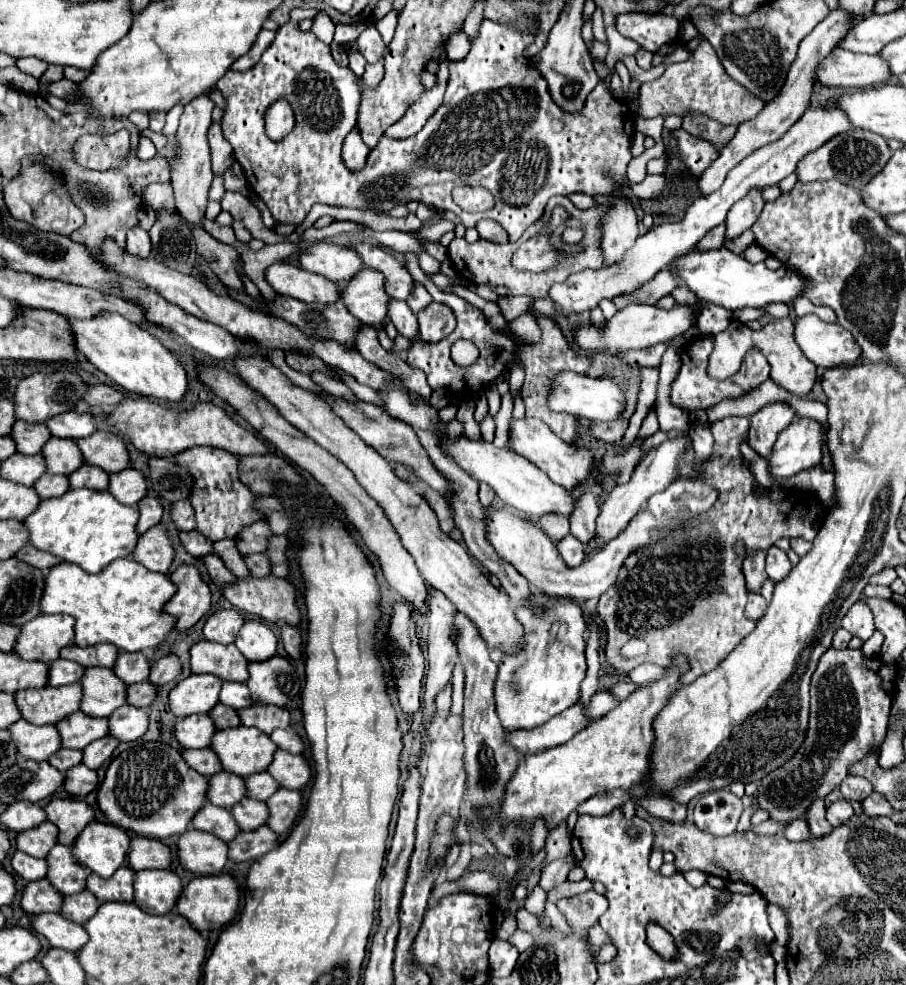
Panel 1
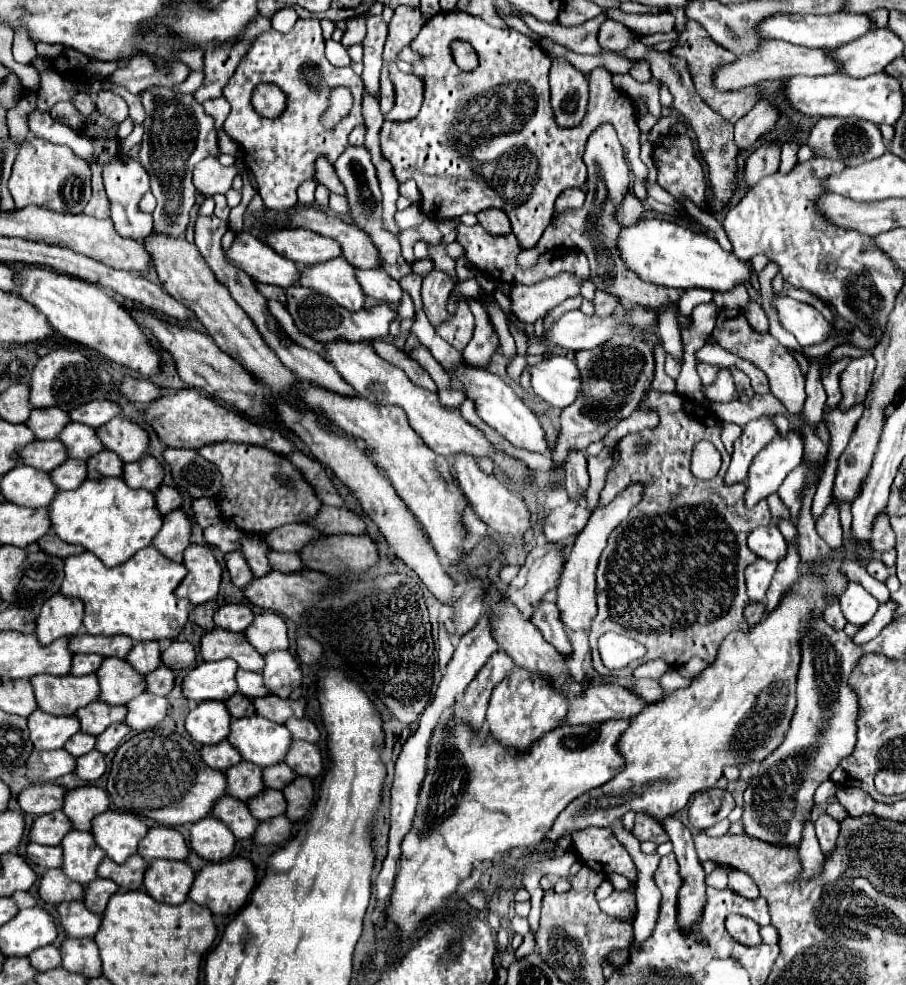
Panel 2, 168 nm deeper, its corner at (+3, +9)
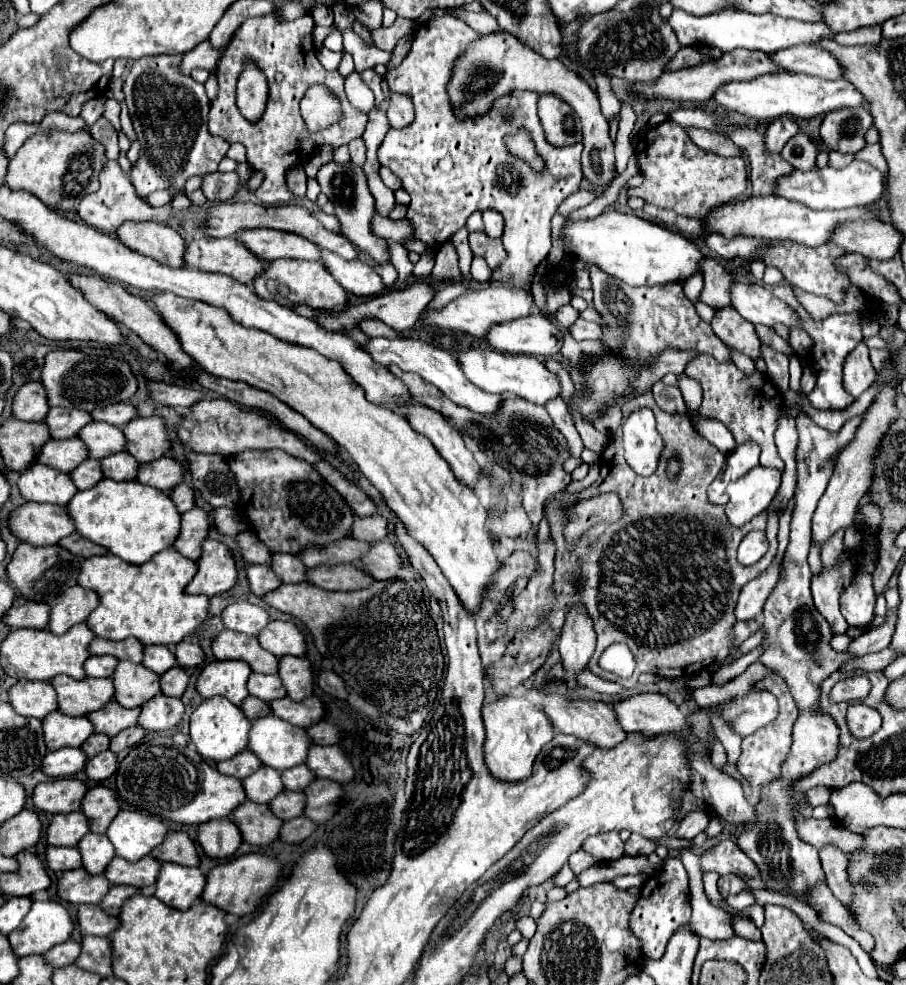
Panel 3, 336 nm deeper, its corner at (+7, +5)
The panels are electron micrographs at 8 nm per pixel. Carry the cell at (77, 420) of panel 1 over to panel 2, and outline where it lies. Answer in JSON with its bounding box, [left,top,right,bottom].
[69,400,121,428]

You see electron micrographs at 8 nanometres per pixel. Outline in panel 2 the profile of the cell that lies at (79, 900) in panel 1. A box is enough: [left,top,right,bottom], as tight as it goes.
[85,878,119,914]

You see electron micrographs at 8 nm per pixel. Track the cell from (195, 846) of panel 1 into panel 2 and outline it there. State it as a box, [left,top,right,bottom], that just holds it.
[191,816,235,862]

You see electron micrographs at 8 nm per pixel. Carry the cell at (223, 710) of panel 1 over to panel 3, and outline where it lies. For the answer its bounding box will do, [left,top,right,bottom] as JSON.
[239,696,269,720]

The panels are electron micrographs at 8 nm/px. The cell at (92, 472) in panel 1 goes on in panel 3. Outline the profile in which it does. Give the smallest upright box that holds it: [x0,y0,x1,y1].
[101,452,137,480]

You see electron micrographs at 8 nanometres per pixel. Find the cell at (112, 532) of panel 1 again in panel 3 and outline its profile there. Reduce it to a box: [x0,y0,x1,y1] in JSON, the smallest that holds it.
[67,478,179,564]

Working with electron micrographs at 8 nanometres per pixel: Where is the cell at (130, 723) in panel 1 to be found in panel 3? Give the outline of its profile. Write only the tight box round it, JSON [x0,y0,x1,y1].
[137,694,183,732]

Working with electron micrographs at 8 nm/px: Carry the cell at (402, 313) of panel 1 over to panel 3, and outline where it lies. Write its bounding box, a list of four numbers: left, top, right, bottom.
[321,252,385,296]

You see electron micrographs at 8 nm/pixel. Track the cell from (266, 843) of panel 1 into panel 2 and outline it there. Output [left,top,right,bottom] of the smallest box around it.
[253,816,293,844]

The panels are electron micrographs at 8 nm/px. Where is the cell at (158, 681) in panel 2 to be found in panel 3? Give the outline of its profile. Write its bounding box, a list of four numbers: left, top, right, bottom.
[161,666,189,698]

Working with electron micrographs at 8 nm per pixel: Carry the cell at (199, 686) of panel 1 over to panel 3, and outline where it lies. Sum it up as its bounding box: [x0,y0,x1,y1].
[195,660,251,706]

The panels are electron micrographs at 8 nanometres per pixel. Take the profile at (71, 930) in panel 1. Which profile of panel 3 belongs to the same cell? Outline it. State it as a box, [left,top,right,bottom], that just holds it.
[77,904,119,936]

